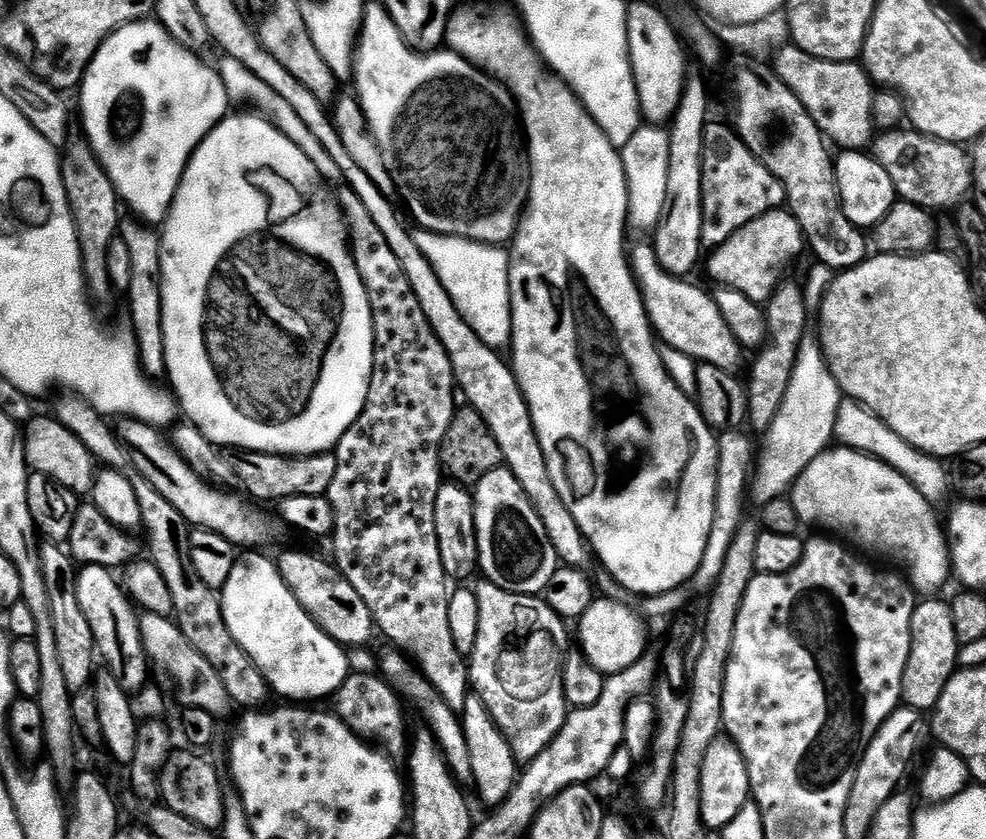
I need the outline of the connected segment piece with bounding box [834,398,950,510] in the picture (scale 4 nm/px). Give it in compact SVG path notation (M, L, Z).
M847 398L841 399L840 409L836 411L834 440L837 445L852 448L855 452L863 452L866 456L873 456L875 460L880 460L883 464L898 470L898 474L908 479L914 490L918 490L918 494L922 494L922 498L926 498L928 504L937 510L943 509L943 504L948 500L948 488L950 492L950 476L948 480L947 470L940 465L943 463L937 457L928 456L914 446L910 446L910 442L898 438L898 434L894 434L894 430L890 430L886 422L879 420L861 404Z

